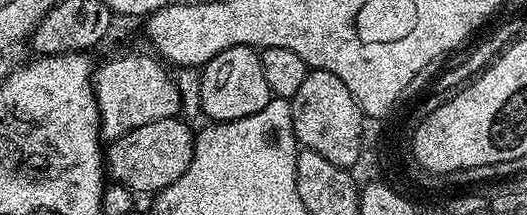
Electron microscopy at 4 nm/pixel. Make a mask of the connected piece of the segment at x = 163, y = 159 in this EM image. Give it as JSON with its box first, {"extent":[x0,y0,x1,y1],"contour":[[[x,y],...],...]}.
{"extent":[104,116,195,194],"contour":[[[178,116],[160,118],[160,122],[148,122],[148,126],[136,126],[136,130],[109,141],[104,152],[104,167],[109,179],[135,194],[161,192],[188,170],[194,157],[195,135],[195,129],[190,129]]]}

